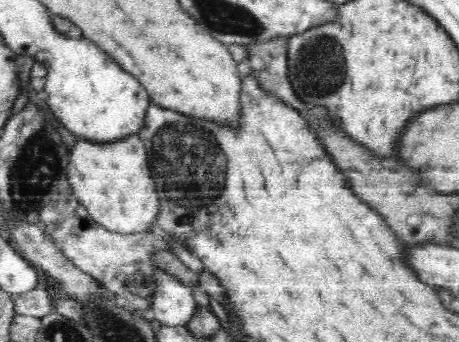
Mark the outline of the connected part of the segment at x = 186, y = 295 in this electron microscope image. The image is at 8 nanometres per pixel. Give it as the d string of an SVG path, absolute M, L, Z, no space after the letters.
M159 268L155 270L153 294L150 310L154 318L165 326L186 326L197 312L192 289Z

